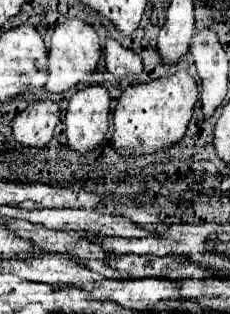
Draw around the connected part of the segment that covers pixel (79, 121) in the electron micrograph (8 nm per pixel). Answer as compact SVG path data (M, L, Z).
M92 84L72 94L64 124L68 146L76 152L94 150L106 140L110 114L110 92L104 84Z

